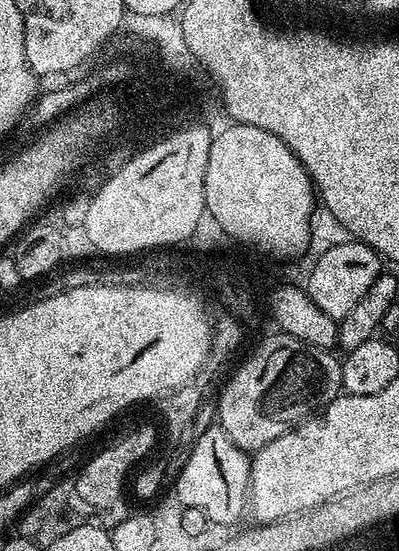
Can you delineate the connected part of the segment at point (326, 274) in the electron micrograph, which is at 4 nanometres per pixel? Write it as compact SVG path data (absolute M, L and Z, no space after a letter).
M347 238L344 244L335 244L327 248L319 256L319 261L311 268L311 277L305 283L305 291L325 310L325 314L332 316L336 322L342 320L361 298L373 286L373 282L381 274L381 257L375 249L371 248L361 240Z

